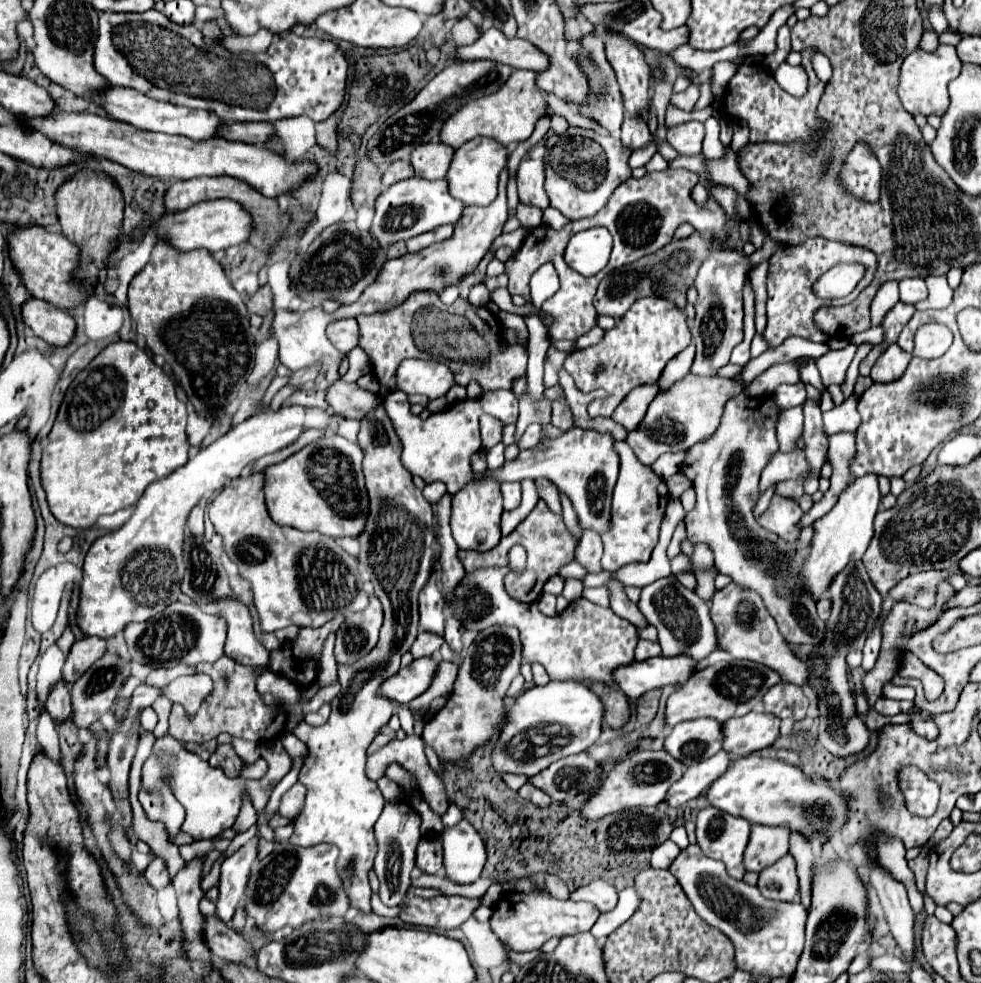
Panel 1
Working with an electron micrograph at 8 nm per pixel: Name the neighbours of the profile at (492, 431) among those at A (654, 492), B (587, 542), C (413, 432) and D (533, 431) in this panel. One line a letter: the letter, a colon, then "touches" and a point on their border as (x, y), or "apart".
A: apart
B: apart
C: touches (480, 428)
D: apart

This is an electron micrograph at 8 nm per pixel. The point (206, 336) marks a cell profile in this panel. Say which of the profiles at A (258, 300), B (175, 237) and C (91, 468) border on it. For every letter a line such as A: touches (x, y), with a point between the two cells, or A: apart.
A: touches (246, 307)
B: touches (183, 250)
C: touches (175, 380)

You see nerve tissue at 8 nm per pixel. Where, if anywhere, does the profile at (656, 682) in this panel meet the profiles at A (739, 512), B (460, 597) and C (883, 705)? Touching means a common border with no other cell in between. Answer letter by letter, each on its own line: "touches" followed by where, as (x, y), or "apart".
A: apart
B: touches (617, 668)
C: apart

